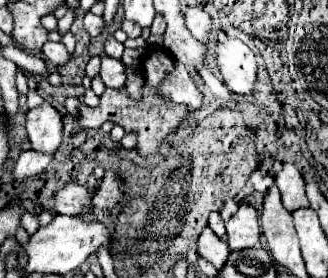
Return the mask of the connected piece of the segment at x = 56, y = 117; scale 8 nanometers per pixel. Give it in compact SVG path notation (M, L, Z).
M49 102L27 112L27 134L35 152L55 154L61 144L61 132L61 114Z

